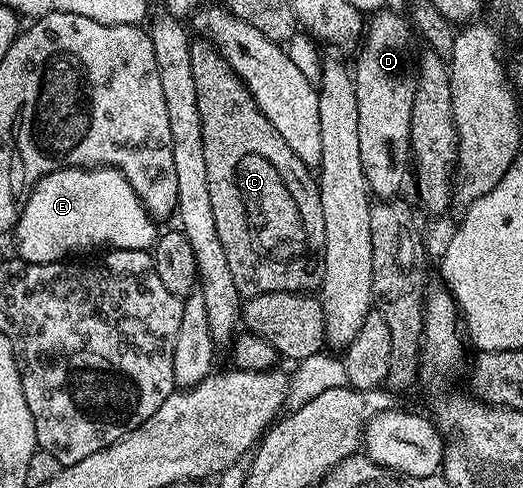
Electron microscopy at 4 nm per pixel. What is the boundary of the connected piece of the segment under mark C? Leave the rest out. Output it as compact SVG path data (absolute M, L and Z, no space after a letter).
M194 39L190 42L190 59L192 61L192 79L196 87L196 99L200 115L200 127L204 143L204 163L208 165L208 199L212 199L212 215L216 219L216 235L224 247L224 256L228 259L228 271L232 271L232 283L236 283L239 294L249 299L265 293L300 293L314 291L319 288L322 276L322 250L326 247L324 235L324 211L320 207L320 195L318 194L318 182L311 166L298 158L296 151L284 143L280 131L268 123L268 119L258 110L254 97L246 88L245 82L234 73L230 62L211 47L205 40Z

